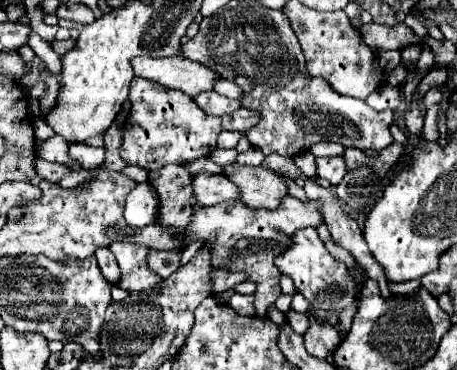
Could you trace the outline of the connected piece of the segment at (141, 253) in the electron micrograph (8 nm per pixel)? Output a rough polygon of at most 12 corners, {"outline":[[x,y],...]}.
{"outline":[[112,242],[122,270],[118,282],[132,294],[152,294],[164,278],[148,268],[148,250]]}

